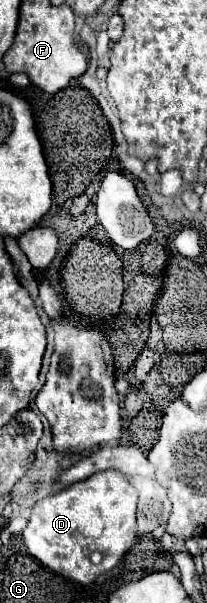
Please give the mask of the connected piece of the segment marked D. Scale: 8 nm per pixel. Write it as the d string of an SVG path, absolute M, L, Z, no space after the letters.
M100 471L36 503L22 539L30 555L54 573L80 585L92 585L98 575L116 567L134 545L136 503L138 493L120 471Z

